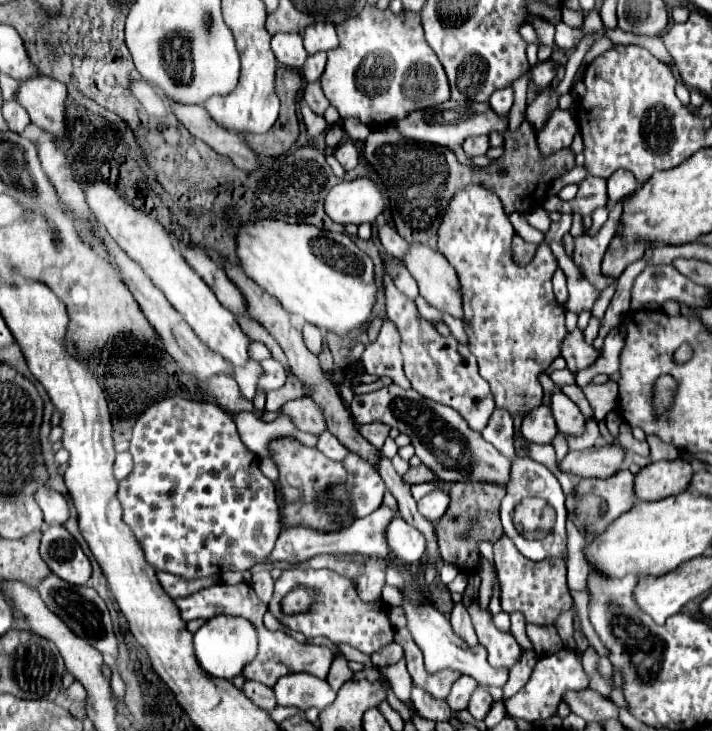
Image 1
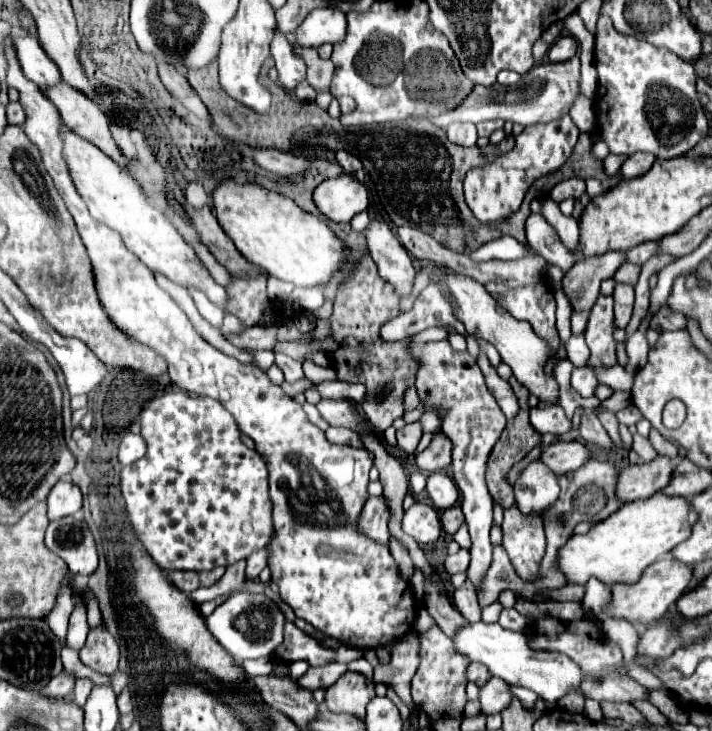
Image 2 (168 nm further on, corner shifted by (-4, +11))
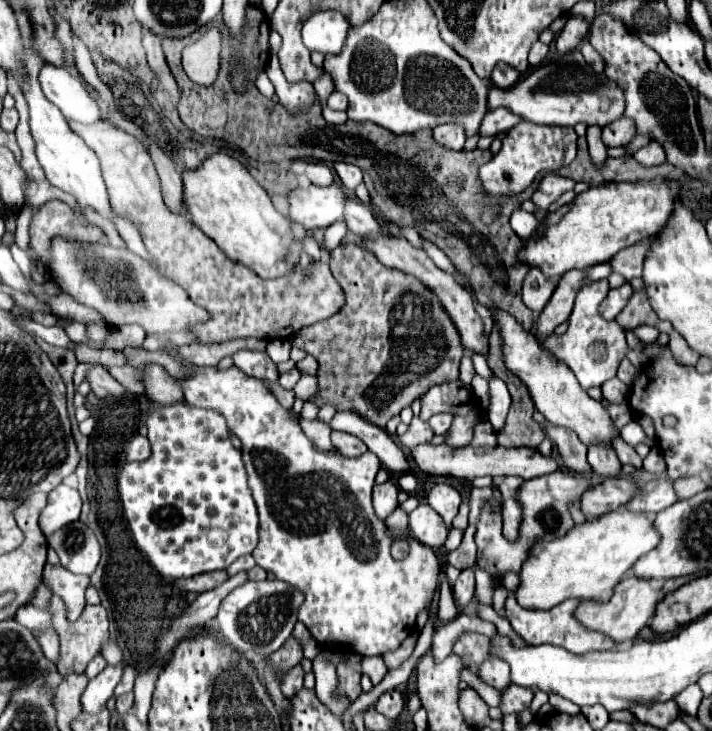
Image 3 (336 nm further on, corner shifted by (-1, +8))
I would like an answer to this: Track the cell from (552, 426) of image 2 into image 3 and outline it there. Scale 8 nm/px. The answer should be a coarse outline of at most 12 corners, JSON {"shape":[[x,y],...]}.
{"shape":[[544,424],[546,436],[560,448],[566,468],[592,472],[586,444],[568,428]]}

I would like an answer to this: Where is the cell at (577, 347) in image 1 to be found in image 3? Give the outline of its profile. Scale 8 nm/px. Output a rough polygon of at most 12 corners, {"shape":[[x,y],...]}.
{"shape":[[643,325],[634,330],[636,337],[646,343],[657,340],[657,328]]}

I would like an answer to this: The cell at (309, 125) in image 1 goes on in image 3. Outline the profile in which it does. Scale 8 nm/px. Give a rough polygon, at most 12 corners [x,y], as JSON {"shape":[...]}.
{"shape":[[328,74],[314,82],[316,96],[326,102],[334,90]]}

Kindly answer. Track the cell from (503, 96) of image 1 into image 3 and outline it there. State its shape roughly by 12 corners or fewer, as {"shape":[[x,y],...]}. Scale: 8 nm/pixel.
{"shape":[[498,64],[492,82],[498,88],[510,88],[520,74],[506,64]]}

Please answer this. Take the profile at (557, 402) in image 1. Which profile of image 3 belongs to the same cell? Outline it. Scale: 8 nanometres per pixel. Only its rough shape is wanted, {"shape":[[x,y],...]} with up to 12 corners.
{"shape":[[606,442],[588,444],[588,462],[598,476],[622,468]]}

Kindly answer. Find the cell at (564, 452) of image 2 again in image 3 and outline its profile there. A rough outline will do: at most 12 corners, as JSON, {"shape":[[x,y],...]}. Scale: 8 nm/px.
{"shape":[[450,448],[412,450],[428,474],[464,480],[558,470],[536,448]]}

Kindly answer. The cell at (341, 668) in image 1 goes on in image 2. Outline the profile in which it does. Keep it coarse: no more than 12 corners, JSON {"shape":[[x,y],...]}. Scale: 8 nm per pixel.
{"shape":[[343,663],[309,667],[299,677],[305,689],[329,687],[347,669]]}

